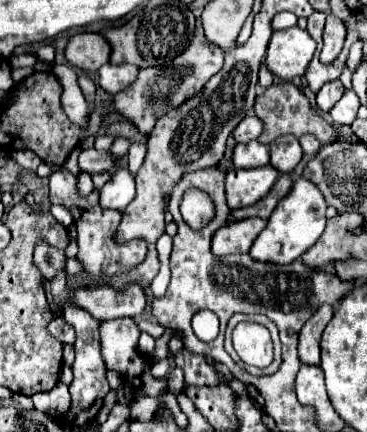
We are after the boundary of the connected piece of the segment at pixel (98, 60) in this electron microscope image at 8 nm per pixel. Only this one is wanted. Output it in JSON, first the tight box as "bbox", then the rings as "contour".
{"bbox":[64,34,110,72],"contour":[[[76,34],[68,40],[64,50],[66,60],[84,70],[84,72],[96,72],[100,66],[104,66],[110,58],[110,46],[100,34]]]}

